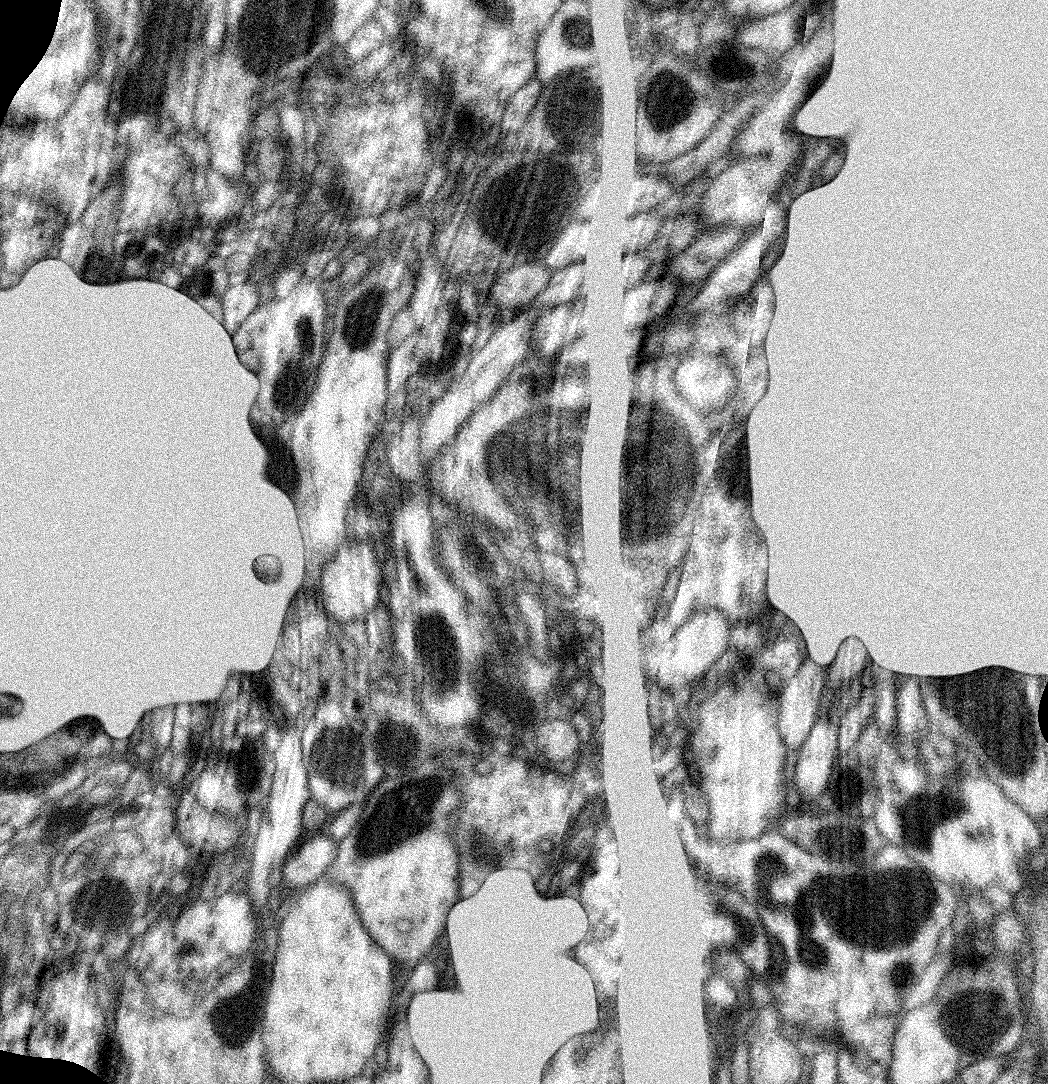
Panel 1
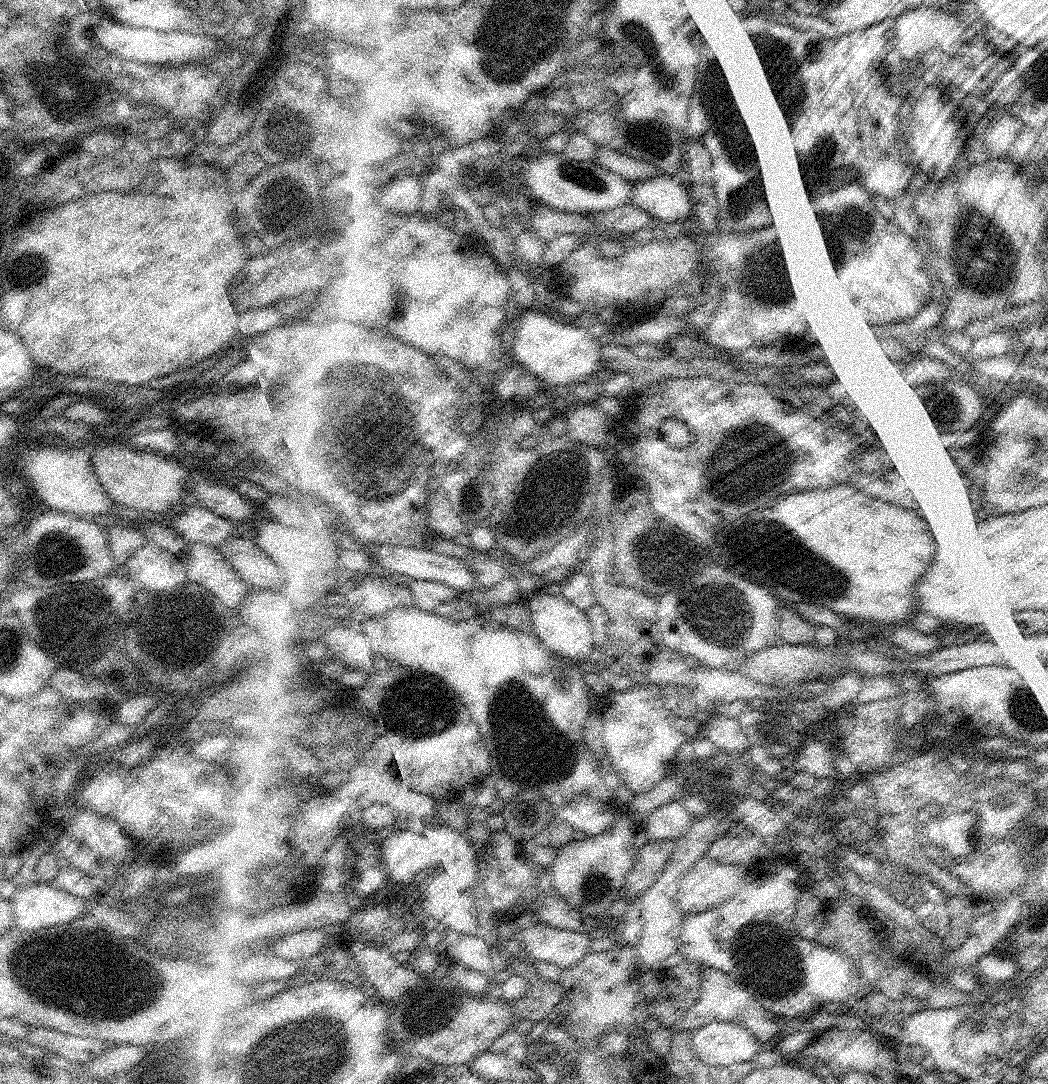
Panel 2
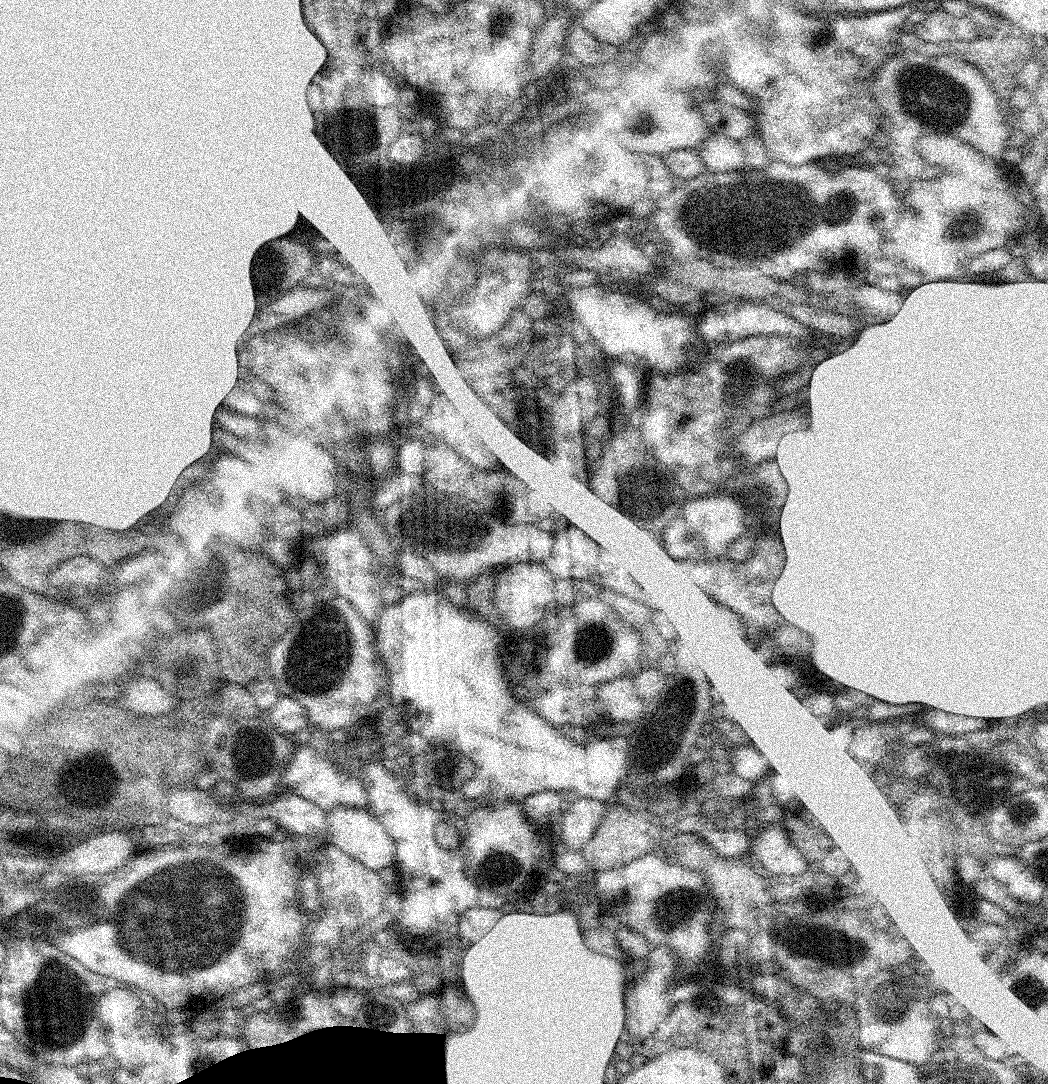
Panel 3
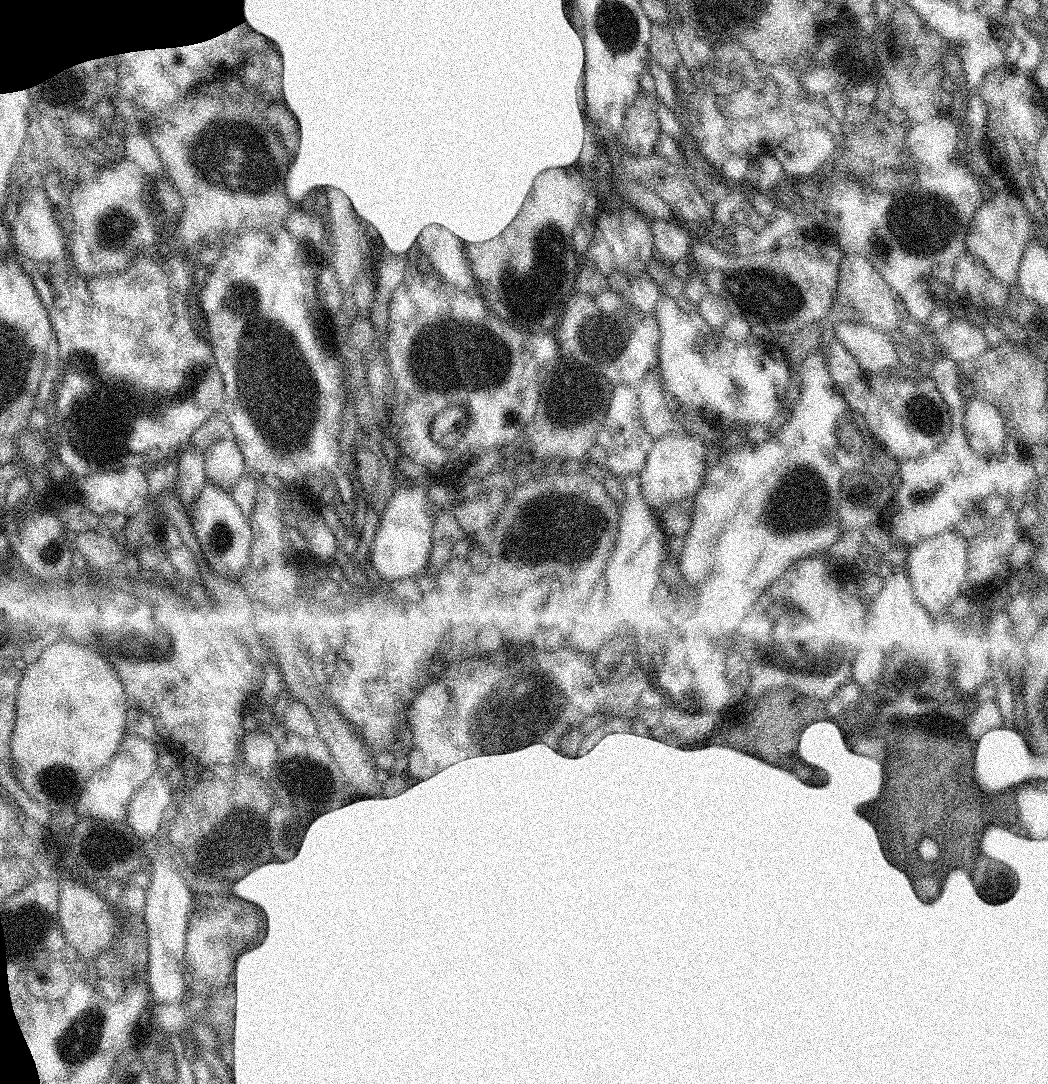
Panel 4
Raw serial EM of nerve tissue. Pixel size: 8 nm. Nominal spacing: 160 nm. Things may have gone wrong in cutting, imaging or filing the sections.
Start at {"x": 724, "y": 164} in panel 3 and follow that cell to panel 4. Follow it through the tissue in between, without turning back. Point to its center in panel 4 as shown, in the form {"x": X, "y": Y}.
{"x": 225, "y": 461}

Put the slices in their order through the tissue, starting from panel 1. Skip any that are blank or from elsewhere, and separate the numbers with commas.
1, 2, 4, 3

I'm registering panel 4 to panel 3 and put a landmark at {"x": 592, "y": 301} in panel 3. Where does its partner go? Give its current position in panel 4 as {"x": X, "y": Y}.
{"x": 398, "y": 537}

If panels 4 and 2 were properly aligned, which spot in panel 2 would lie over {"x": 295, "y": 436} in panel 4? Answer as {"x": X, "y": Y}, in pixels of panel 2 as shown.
{"x": 704, "y": 287}

